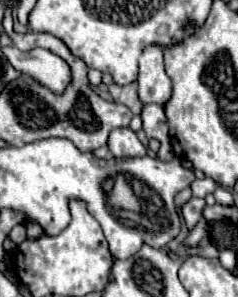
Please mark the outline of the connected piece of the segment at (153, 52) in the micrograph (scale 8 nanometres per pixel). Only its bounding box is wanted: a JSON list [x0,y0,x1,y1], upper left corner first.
[139,46,171,104]

